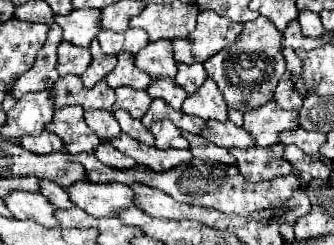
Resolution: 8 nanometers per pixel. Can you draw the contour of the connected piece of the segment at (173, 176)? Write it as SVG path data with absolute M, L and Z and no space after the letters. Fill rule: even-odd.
M78 155L78 157L74 157L74 161L78 161L86 169L88 177L96 183L122 183L128 187L132 183L142 183L142 185L164 191L174 201L182 201L182 203L198 205L198 207L214 207L224 213L236 213L236 215L250 215L252 211L258 211L258 209L280 206L288 200L288 197L292 196L294 189L298 189L298 185L300 185L300 177L296 173L290 173L288 177L282 177L282 179L250 183L242 177L242 173L238 173L238 169L234 165L228 167L222 163L212 163L212 161L202 161L202 159L186 161L178 167L174 167L170 171L162 171L162 173L154 173L142 165L124 169L124 171L110 169L108 165L102 165L94 155Z

